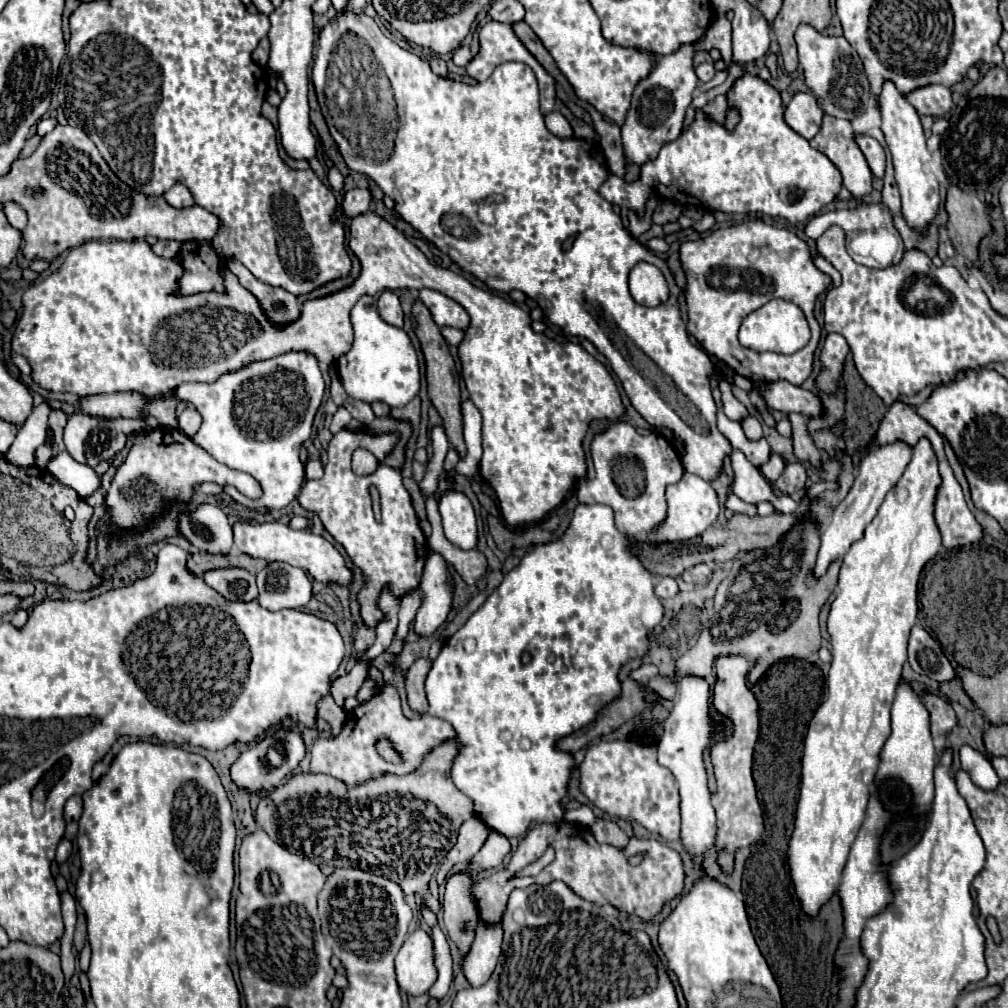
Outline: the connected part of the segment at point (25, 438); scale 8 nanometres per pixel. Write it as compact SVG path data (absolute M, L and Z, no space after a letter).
M40 404L32 410L32 414L22 424L16 440L4 454L4 458L20 468L34 466L34 452L36 448L46 440L46 420L48 420L50 408L48 404Z

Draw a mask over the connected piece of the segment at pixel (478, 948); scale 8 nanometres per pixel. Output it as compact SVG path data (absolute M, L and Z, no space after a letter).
M478 920L470 950L462 956L462 972L470 986L482 986L494 972L502 946L502 924Z

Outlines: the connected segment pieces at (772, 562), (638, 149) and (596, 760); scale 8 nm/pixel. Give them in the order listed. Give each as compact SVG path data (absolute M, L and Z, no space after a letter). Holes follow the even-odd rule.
M804 512L774 546L756 548L734 560L728 578L720 582L714 596L714 618L710 618L708 626L702 630L696 646L676 662L680 676L710 676L712 662L718 656L740 654L754 664L750 670L750 682L754 684L772 662L788 656L806 658L814 654L822 640L818 614L836 586L842 564L842 560L834 560L824 576L816 576L814 564L818 548L818 516Z
M682 44L672 54L660 56L652 76L648 76L648 80L642 80L636 86L636 92L632 94L632 106L622 126L624 154L630 162L644 166L646 162L658 156L664 144L674 142L680 136L684 110L690 104L692 92L698 86L698 78L696 78L694 64L692 64L694 54L696 54L694 44ZM638 114L654 114L654 116L638 116Z
M614 740L614 742L600 742L586 750L586 758L580 764L580 792L602 812L608 816L618 816L626 822L638 822L648 832L658 834L660 838L674 842L680 836L680 812L678 812L678 792L672 772L668 768L662 768L656 762L656 744L640 744L636 740Z

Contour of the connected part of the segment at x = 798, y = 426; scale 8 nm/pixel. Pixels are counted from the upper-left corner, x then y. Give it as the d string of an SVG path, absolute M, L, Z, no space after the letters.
M790 414L788 420L792 422L792 442L794 442L794 456L802 462L810 462L814 468L822 468L822 454L814 448L812 438L806 430L806 416Z

